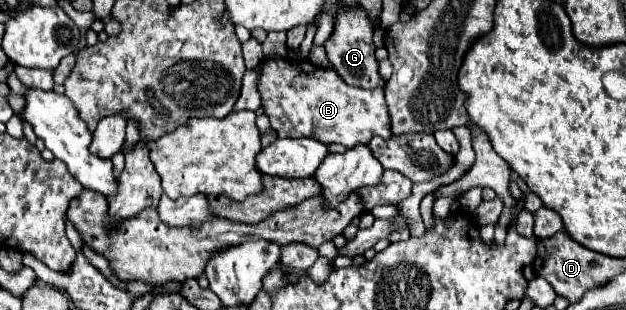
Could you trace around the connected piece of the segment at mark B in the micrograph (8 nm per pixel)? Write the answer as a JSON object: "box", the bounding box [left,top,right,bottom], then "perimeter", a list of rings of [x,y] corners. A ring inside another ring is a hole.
{"box":[257,57,391,149],"perimeter":[[[297,57],[263,59],[257,83],[261,105],[277,137],[311,137],[323,145],[341,143],[347,149],[357,143],[369,143],[373,135],[391,137],[389,111],[381,87],[359,89],[345,85],[333,69],[321,69]]]}

